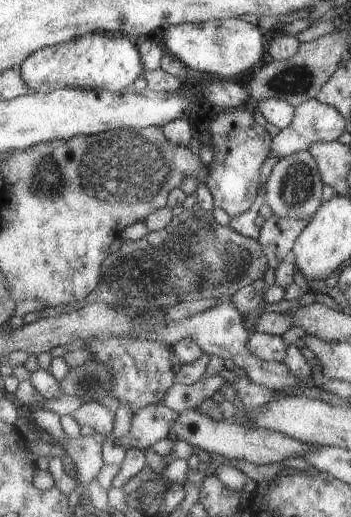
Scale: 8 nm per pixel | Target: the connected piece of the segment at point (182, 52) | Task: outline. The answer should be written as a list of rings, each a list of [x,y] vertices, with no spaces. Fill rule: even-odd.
[[[243,17],[175,25],[167,29],[166,44],[173,55],[191,69],[228,79],[251,70],[265,58],[267,50],[261,28]]]

